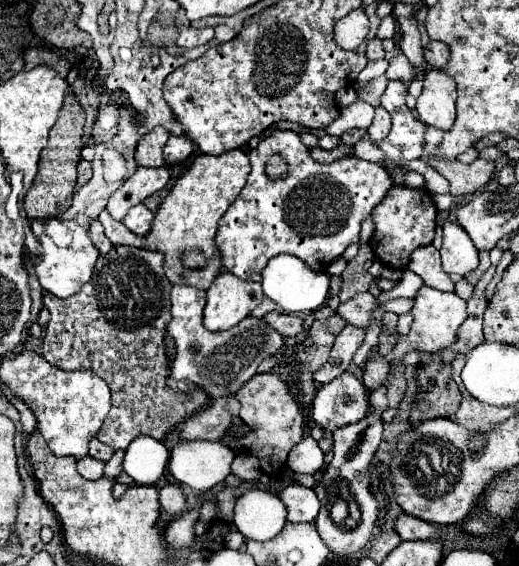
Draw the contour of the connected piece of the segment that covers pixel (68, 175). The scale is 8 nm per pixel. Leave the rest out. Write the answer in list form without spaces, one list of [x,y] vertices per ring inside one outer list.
[[[68,93],[64,99],[64,107],[60,109],[58,121],[50,129],[50,139],[42,151],[36,179],[32,181],[32,187],[24,195],[24,211],[28,219],[58,217],[70,207],[72,193],[76,187],[76,165],[82,149],[82,127],[84,127],[82,105],[72,93]]]

